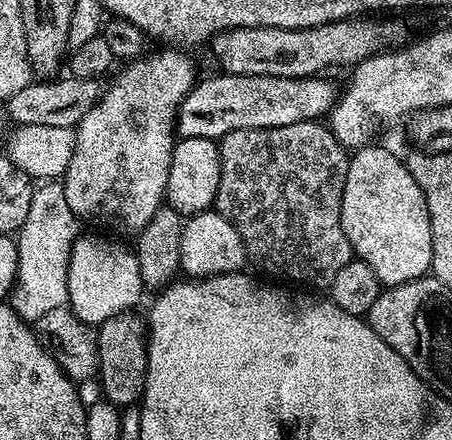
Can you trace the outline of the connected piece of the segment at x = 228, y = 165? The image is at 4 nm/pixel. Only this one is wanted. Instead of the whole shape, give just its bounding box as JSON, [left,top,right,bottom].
[215,120,354,290]

